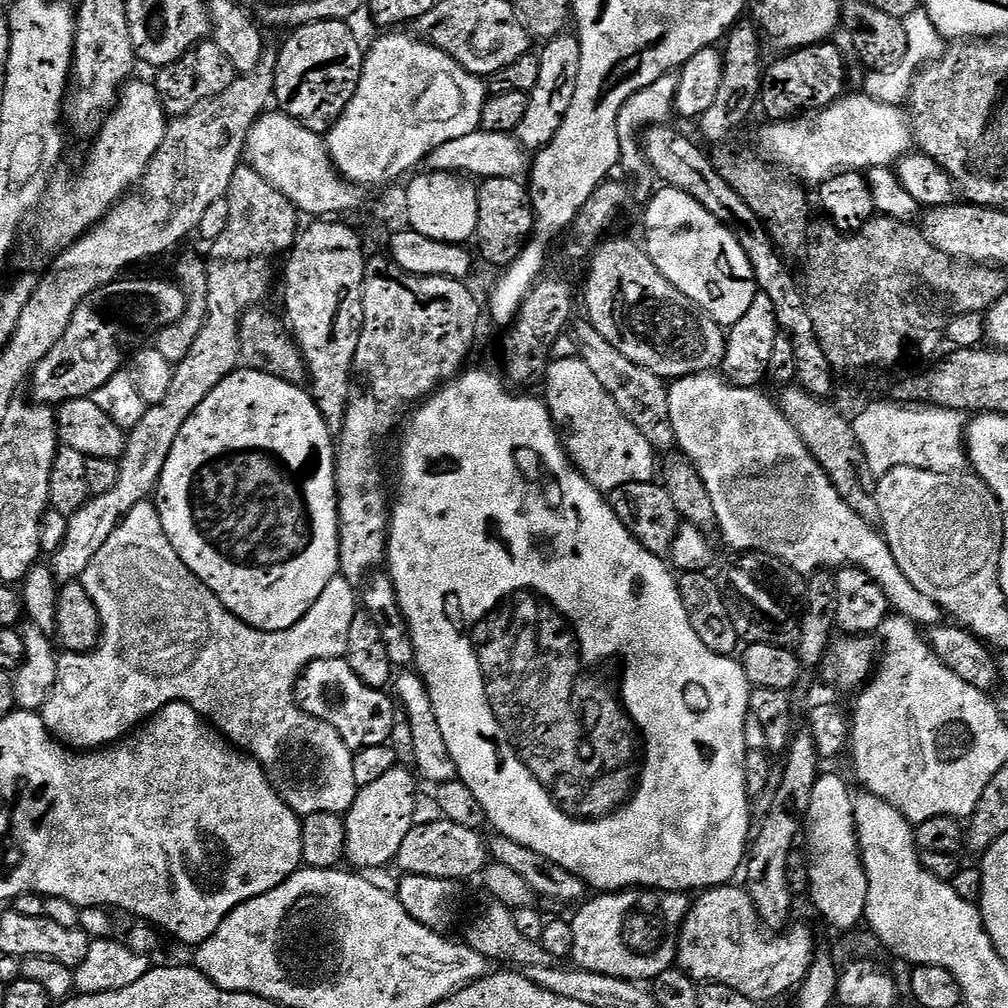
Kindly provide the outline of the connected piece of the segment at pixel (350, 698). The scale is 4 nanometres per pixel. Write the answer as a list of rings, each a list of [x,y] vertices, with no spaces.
[[[347,659],[316,660],[300,673],[296,681],[296,703],[301,712],[326,722],[338,730],[342,742],[353,750],[389,743],[396,728],[398,708],[388,692],[371,688],[358,678]]]

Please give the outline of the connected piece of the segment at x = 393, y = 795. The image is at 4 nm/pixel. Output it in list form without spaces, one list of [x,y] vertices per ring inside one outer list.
[[[403,766],[391,768],[386,774],[382,774],[382,778],[378,778],[378,782],[370,782],[370,786],[357,791],[351,808],[344,816],[348,847],[347,863],[356,864],[352,866],[361,869],[383,868],[395,861],[398,848],[405,841],[406,834],[410,834],[417,819],[415,818],[417,777],[409,772]]]

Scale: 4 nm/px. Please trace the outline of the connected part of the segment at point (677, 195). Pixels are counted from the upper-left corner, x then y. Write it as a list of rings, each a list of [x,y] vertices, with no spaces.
[[[667,186],[661,187],[661,192],[648,204],[648,213],[644,216],[644,228],[648,231],[648,244],[646,251],[648,256],[658,266],[658,270],[686,298],[692,301],[707,312],[717,324],[731,326],[737,324],[758,295],[756,275],[752,269],[750,258],[746,258],[746,250],[738,242],[736,233],[731,232],[714,214],[710,214],[690,194],[686,194],[677,188]]]

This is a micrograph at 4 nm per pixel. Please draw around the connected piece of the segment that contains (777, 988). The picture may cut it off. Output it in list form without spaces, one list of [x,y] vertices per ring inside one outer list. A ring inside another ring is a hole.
[[[732,887],[707,889],[701,895],[704,897],[697,904],[695,901],[689,909],[684,924],[680,927],[676,945],[676,964],[697,982],[730,986],[730,990],[746,994],[746,998],[753,1000],[757,1006],[764,1006],[767,1000],[776,1000],[779,996],[786,995],[792,987],[795,989],[803,983],[818,952],[816,940],[812,937],[811,930],[804,924],[793,923],[785,927],[782,934],[773,934],[766,930],[747,891],[743,887]]]

